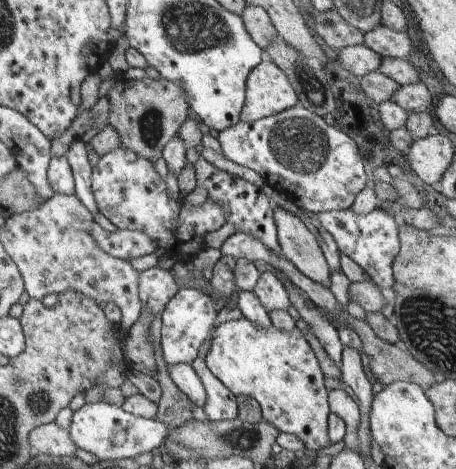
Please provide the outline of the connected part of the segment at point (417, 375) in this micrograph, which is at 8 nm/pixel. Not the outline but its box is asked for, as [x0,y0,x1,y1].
[347,316,435,389]

